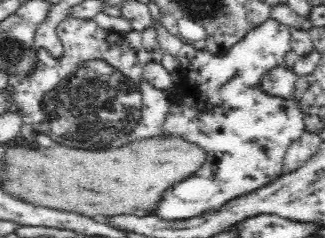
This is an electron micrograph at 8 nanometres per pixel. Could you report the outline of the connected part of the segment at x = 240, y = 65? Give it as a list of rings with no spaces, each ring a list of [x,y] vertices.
[[[269,18],[266,22],[253,27],[225,54],[214,55],[207,49],[197,50],[185,43],[185,40],[169,33],[160,23],[154,25],[160,46],[177,57],[183,72],[185,72],[183,80],[191,88],[191,92],[187,88],[187,94],[191,94],[197,100],[197,104],[187,104],[187,100],[185,100],[177,108],[175,105],[171,105],[170,113],[166,116],[163,125],[163,131],[166,134],[182,136],[185,140],[198,144],[209,154],[207,162],[201,166],[201,170],[195,171],[193,175],[183,179],[165,192],[163,202],[154,212],[158,217],[165,220],[187,220],[199,216],[199,214],[225,206],[233,198],[267,186],[283,175],[283,160],[288,146],[306,131],[303,111],[292,98],[286,99],[263,93],[259,89],[259,80],[267,70],[284,66],[283,58],[289,50],[292,50],[291,29],[291,27]]]

